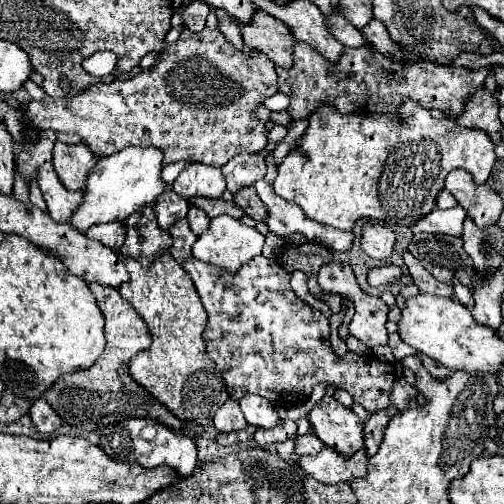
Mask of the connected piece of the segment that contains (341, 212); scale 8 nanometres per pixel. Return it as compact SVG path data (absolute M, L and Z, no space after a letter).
M406 100L402 106L400 106L400 114L402 114L402 122L398 122L394 116L386 116L386 114L340 114L334 106L330 104L322 104L312 116L310 116L310 126L306 130L306 134L302 136L302 144L298 150L290 152L284 162L278 166L278 176L274 180L274 192L284 198L286 202L292 202L296 206L302 208L304 216L318 222L318 224L324 224L324 226L332 226L332 228L338 228L338 230L352 230L354 222L360 220L360 218L374 218L374 220L380 220L384 224L390 224L390 226L412 226L416 224L418 220L422 220L422 216L428 216L434 206L436 206L436 196L440 194L440 190L444 190L444 180L448 176L448 172L452 170L466 170L472 174L472 178L476 178L476 184L484 184L490 176L490 170L496 162L496 156L494 156L494 144L492 140L486 136L486 132L482 130L468 130L468 128L462 128L456 124L456 120L436 120L430 116L430 110L424 110L420 104L412 102L412 100Z

